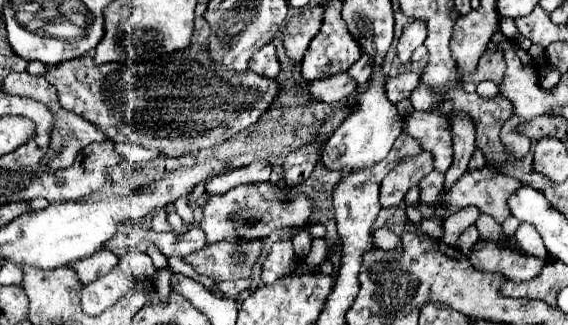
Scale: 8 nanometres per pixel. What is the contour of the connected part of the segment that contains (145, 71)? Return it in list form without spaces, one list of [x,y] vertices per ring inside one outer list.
[[[205,17],[195,19],[195,35],[187,49],[163,55],[147,65],[127,65],[127,63],[107,63],[97,67],[89,55],[63,61],[59,65],[47,65],[45,79],[57,87],[59,103],[67,111],[83,115],[91,123],[95,123],[113,143],[137,143],[147,149],[159,149],[169,157],[181,157],[187,153],[195,153],[199,149],[207,149],[213,145],[221,145],[225,139],[233,137],[237,131],[247,129],[249,125],[259,121],[259,115],[269,109],[269,105],[281,93],[281,85],[275,79],[267,79],[263,75],[255,75],[253,71],[241,71],[231,75],[231,71],[223,71],[217,63],[211,63],[207,51],[207,37],[211,35],[211,27]]]

